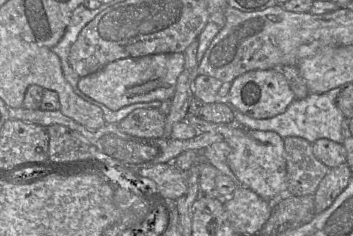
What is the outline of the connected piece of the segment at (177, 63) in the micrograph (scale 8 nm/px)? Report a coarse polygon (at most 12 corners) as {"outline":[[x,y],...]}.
{"outline":[[184,53],[120,59],[80,77],[113,111],[173,98]]}

